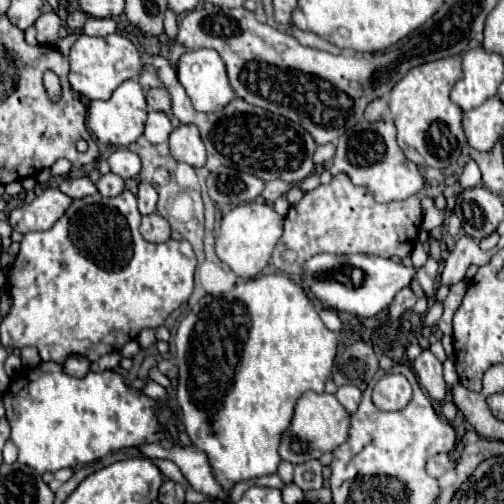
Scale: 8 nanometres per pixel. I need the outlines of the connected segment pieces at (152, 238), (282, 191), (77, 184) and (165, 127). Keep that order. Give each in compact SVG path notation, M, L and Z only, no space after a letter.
M152 213L142 217L140 233L150 243L164 243L170 239L170 225L164 217L160 217L158 213Z
M276 179L276 181L268 181L266 185L264 185L264 191L262 191L262 199L264 201L276 201L278 197L282 197L282 195L286 195L288 193L288 189L290 189L290 185L288 183L284 183L282 179Z
M78 177L78 179L64 179L60 183L60 191L68 195L70 199L82 199L88 195L96 193L96 185L88 177Z
M150 111L148 113L148 121L146 121L146 131L144 137L158 145L158 143L166 143L168 135L172 133L172 123L170 119L162 113L162 111Z

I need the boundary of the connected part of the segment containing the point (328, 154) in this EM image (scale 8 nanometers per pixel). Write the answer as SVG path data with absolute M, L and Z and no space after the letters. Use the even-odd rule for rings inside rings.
M332 143L318 145L318 147L316 147L316 151L314 151L314 163L316 163L316 165L322 165L322 163L330 161L330 159L334 157L334 151L336 151L336 147L334 147Z

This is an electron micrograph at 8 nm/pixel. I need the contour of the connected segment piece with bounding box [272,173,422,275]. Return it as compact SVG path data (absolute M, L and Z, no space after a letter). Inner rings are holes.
M340 173L330 185L320 185L314 191L304 193L304 197L292 205L284 219L284 235L278 241L272 263L290 275L300 273L306 259L316 253L372 253L378 257L408 257L416 245L416 237L422 225L420 197L412 195L404 201L376 203L374 195L366 187L354 185L348 175ZM294 249L296 261L284 263L282 251Z

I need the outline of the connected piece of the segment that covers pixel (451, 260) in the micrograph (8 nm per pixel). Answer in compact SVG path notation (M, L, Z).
M462 235L456 241L454 251L448 255L446 263L444 263L444 271L442 271L442 283L444 285L454 285L458 281L464 279L466 269L474 263L474 265L484 265L488 263L488 259L492 259L492 255L498 251L498 247L490 249L490 251L482 251L478 247L478 243L472 237Z

